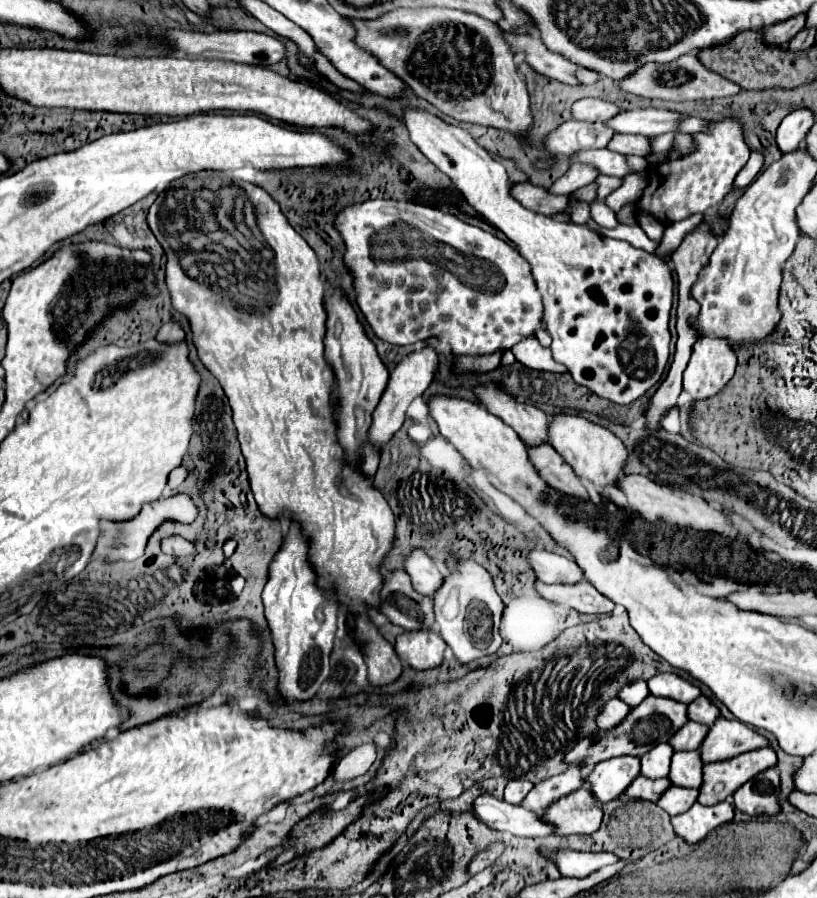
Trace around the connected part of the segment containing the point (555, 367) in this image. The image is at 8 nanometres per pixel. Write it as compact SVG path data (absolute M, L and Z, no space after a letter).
M535 335L528 336L512 348L512 352L524 366L534 370L546 370L546 372L566 372L566 366L558 364L552 358L550 348L544 348Z

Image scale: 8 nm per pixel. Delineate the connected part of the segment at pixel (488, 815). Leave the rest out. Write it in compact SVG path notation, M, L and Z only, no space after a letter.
M488 794L476 798L474 814L488 824L488 828L496 828L514 836L548 836L556 832L556 826L546 822L542 814L508 804L504 800L496 800Z

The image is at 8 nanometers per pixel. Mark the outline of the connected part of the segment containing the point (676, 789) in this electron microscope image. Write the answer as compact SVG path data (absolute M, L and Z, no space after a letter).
M672 786L668 788L666 794L662 794L662 798L658 800L658 806L664 808L670 816L682 814L686 812L698 798L698 790L696 788L680 788L680 786Z

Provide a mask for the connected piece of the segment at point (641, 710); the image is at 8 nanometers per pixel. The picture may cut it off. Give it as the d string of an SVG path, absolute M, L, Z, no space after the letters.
M650 696L648 700L644 700L640 706L632 708L632 714L628 714L628 718L616 726L616 730L608 730L608 732L600 732L596 734L596 738L584 738L576 744L574 750L568 752L568 762L570 764L582 764L586 768L592 768L594 764L614 758L614 756L622 756L622 754L630 754L630 756L644 756L648 750L652 750L656 744L668 742L672 738L672 734L676 734L680 730L680 726L684 726L688 722L688 706L682 702L676 702L672 698L660 698L660 696Z

